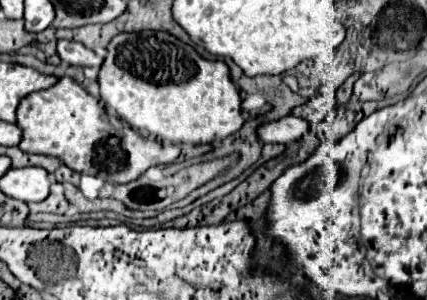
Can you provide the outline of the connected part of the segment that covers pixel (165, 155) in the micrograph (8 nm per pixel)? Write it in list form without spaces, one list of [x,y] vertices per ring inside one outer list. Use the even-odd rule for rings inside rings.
[[[69,76],[59,78],[51,88],[25,96],[17,106],[17,126],[21,128],[21,150],[55,156],[75,172],[91,174],[111,184],[133,182],[147,168],[171,164],[179,156],[177,146],[143,138],[125,122],[109,116],[99,100],[87,94],[85,88]]]

